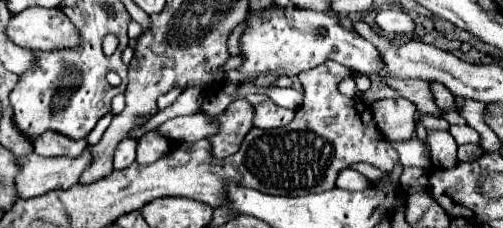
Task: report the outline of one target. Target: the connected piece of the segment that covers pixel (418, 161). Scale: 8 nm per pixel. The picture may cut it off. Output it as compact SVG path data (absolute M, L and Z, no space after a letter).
M416 137L410 141L390 141L390 143L396 147L402 167L428 167L430 161L426 157L426 149Z

